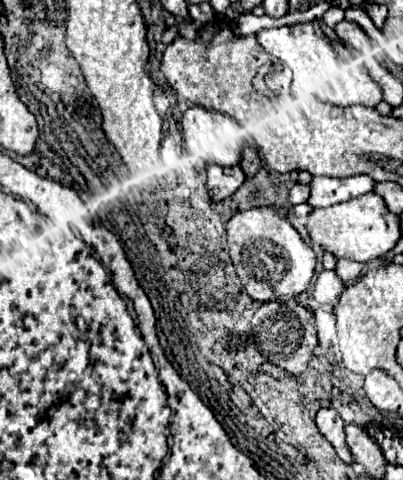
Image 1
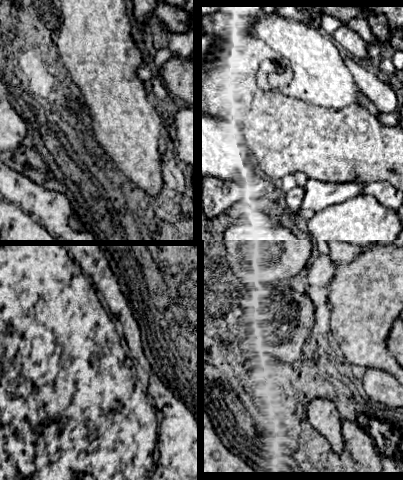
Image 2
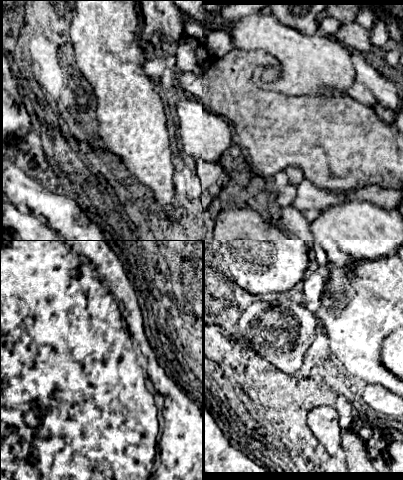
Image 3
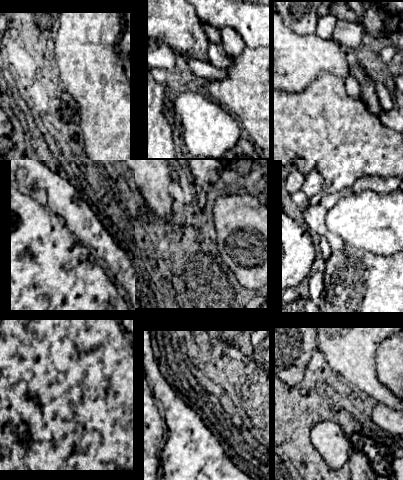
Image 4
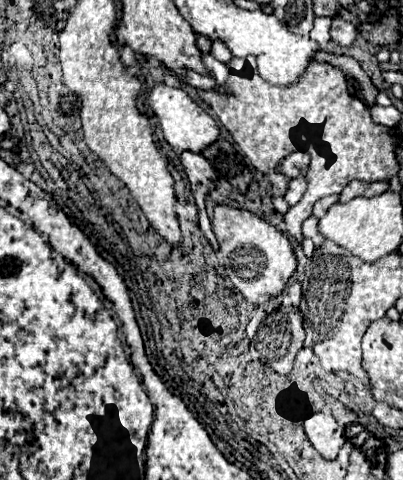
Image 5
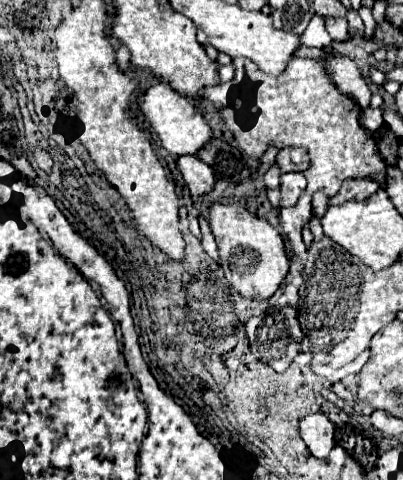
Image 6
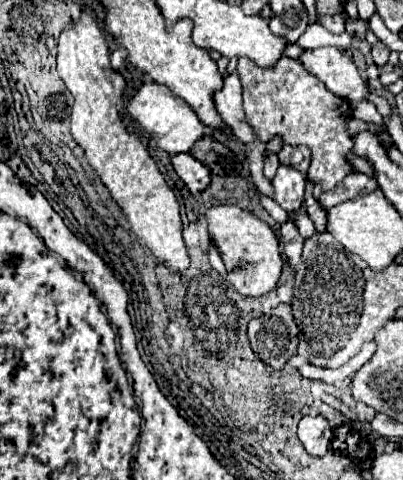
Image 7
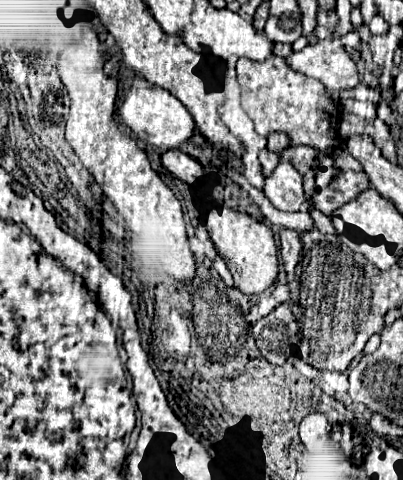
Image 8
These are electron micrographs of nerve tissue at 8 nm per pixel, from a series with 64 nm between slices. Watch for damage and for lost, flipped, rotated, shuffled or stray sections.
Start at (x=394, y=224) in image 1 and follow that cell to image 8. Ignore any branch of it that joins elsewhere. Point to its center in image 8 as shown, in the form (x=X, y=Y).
(x=372, y=227)

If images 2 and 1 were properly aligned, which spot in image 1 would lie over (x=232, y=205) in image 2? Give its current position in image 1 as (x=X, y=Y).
(x=233, y=190)

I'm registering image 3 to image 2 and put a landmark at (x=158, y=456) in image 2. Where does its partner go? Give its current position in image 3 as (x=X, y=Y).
(x=164, y=452)

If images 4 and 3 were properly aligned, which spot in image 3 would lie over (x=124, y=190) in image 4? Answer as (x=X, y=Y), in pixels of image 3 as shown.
(x=117, y=197)

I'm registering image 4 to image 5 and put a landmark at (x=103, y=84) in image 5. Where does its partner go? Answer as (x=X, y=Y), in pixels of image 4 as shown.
(x=99, y=95)

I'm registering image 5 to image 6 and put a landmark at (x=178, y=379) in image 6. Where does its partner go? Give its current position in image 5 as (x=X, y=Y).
(x=179, y=379)

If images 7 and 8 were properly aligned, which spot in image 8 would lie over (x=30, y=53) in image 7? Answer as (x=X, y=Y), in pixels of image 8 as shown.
(x=31, y=54)

